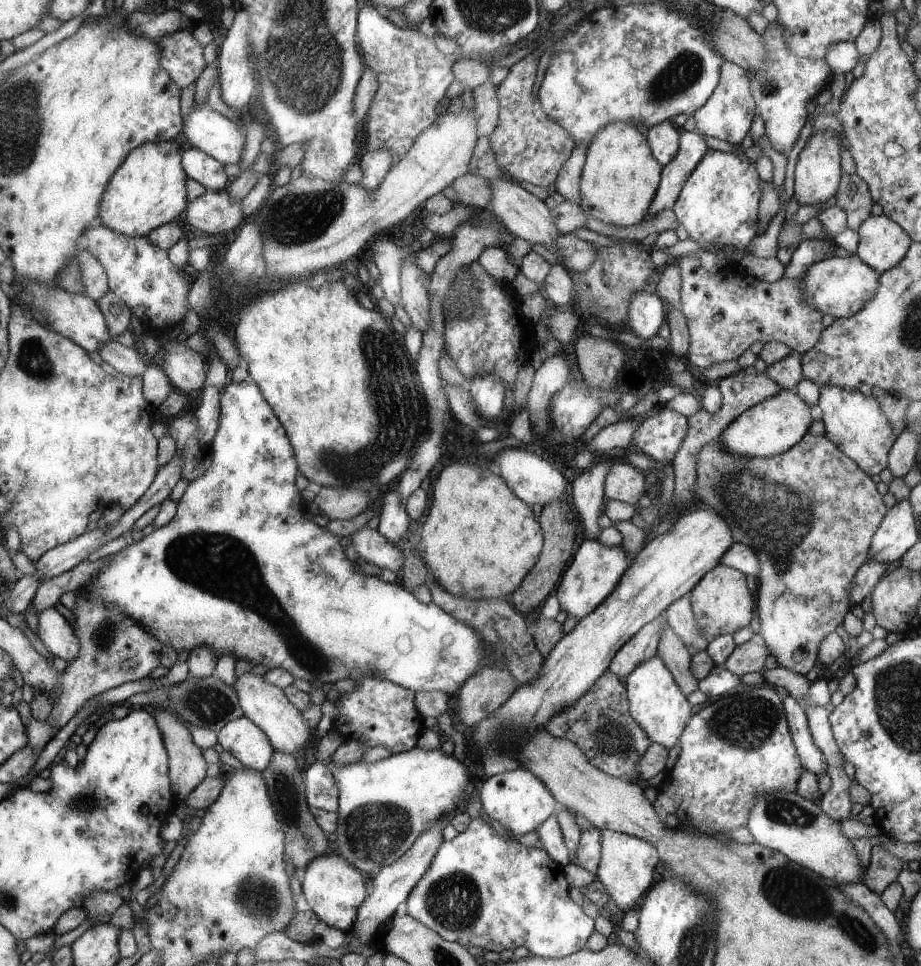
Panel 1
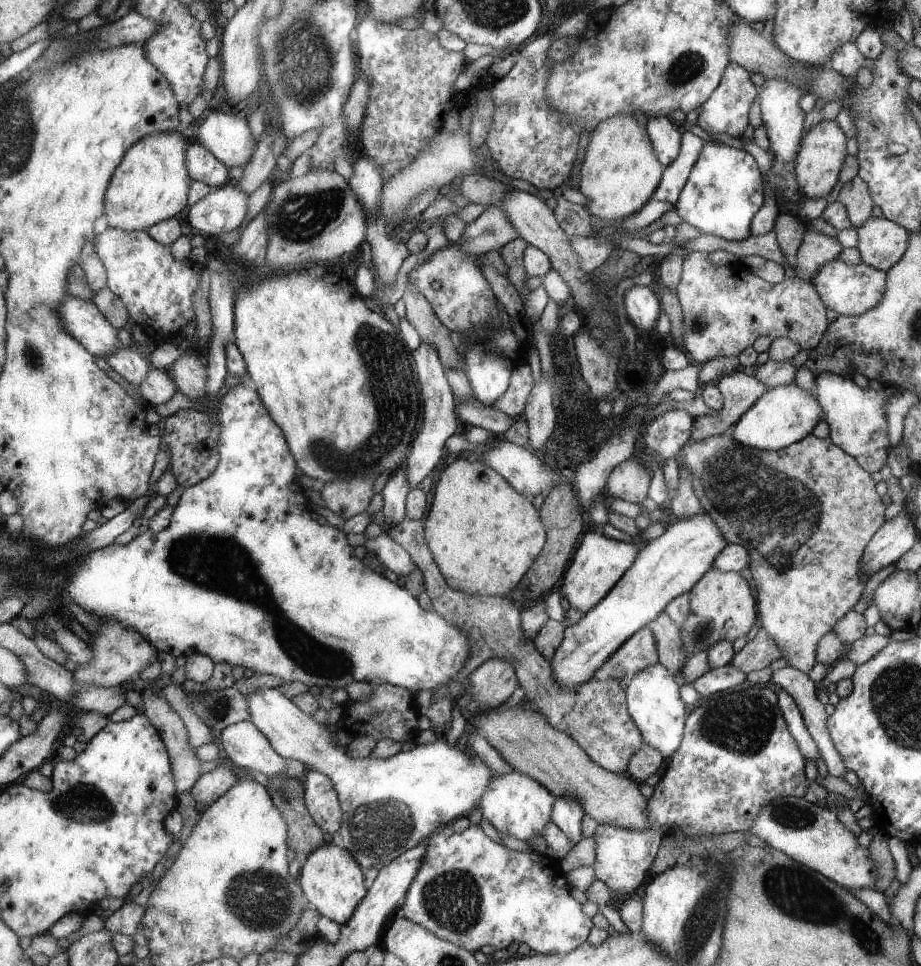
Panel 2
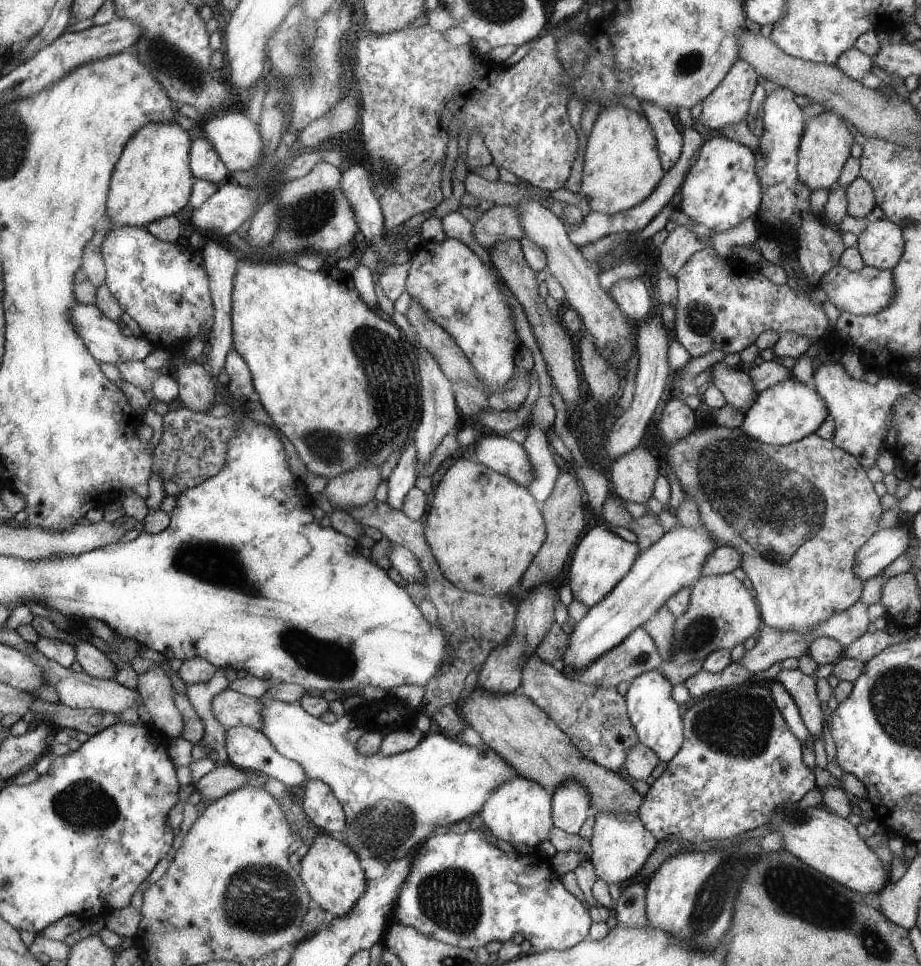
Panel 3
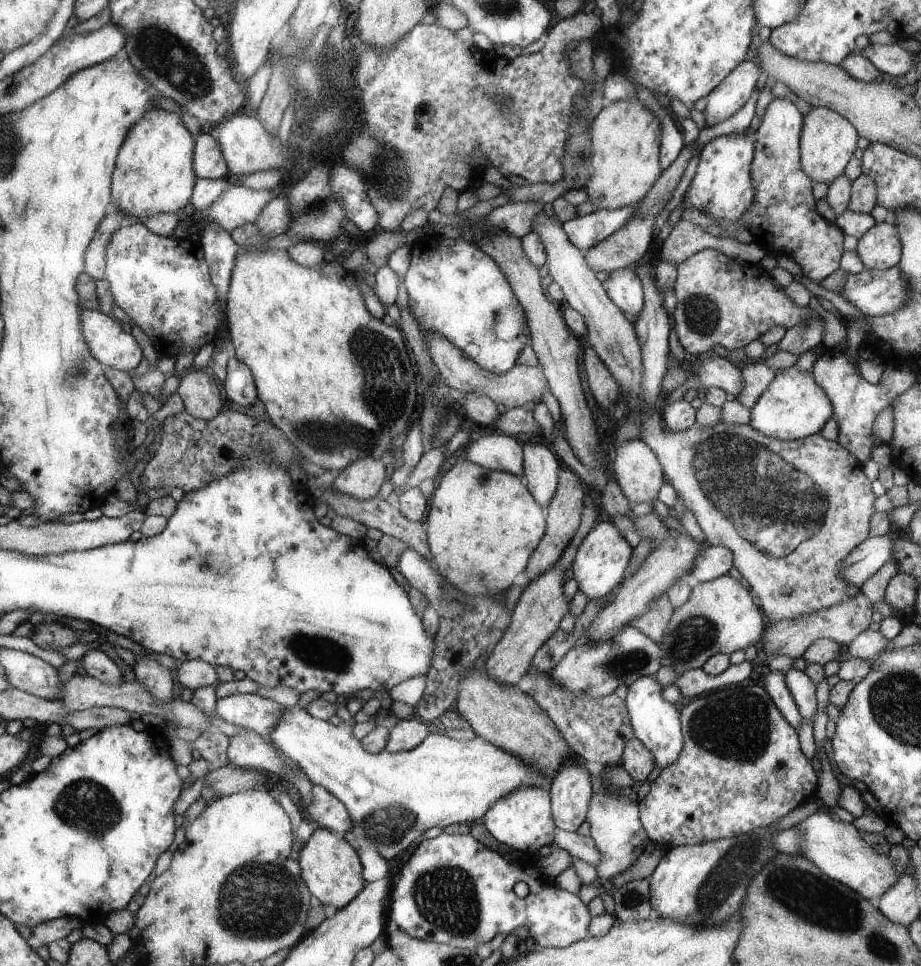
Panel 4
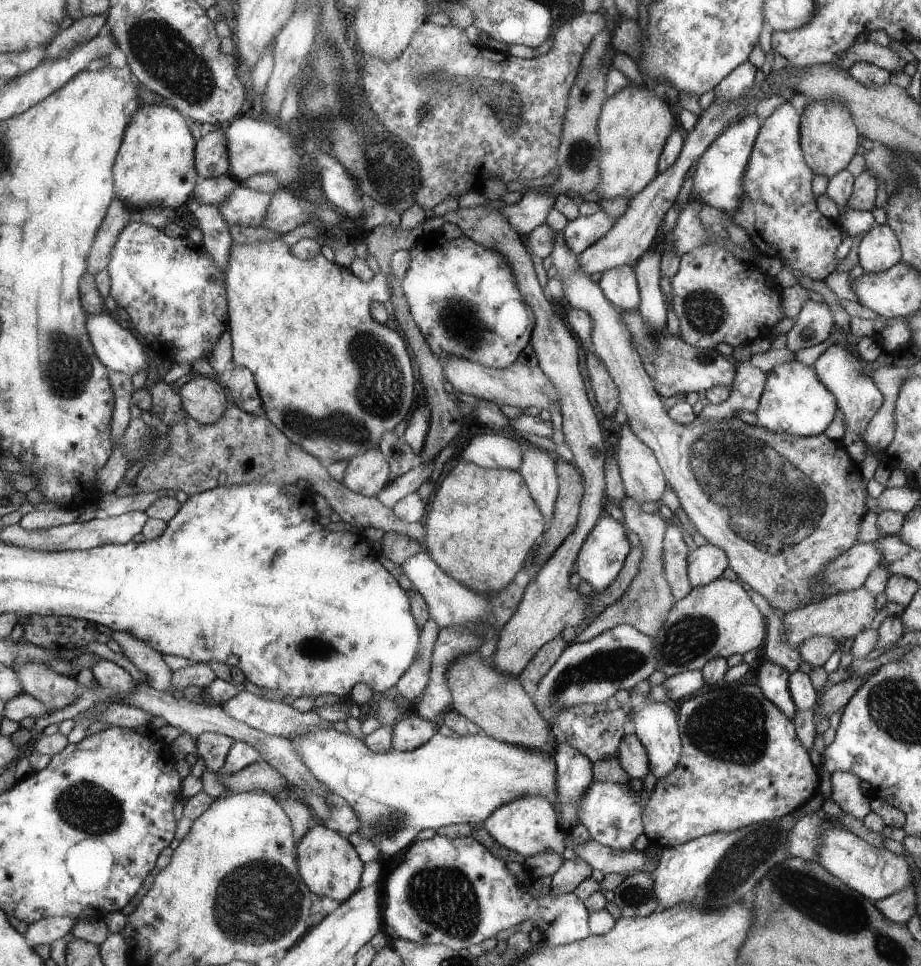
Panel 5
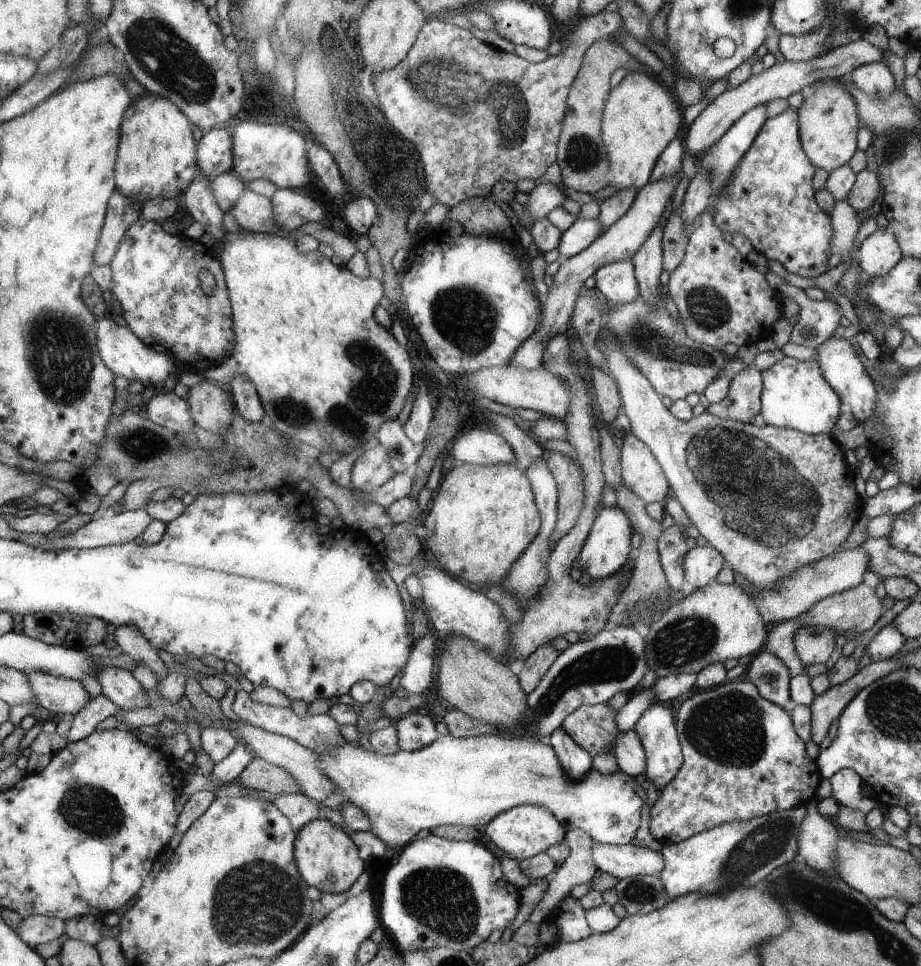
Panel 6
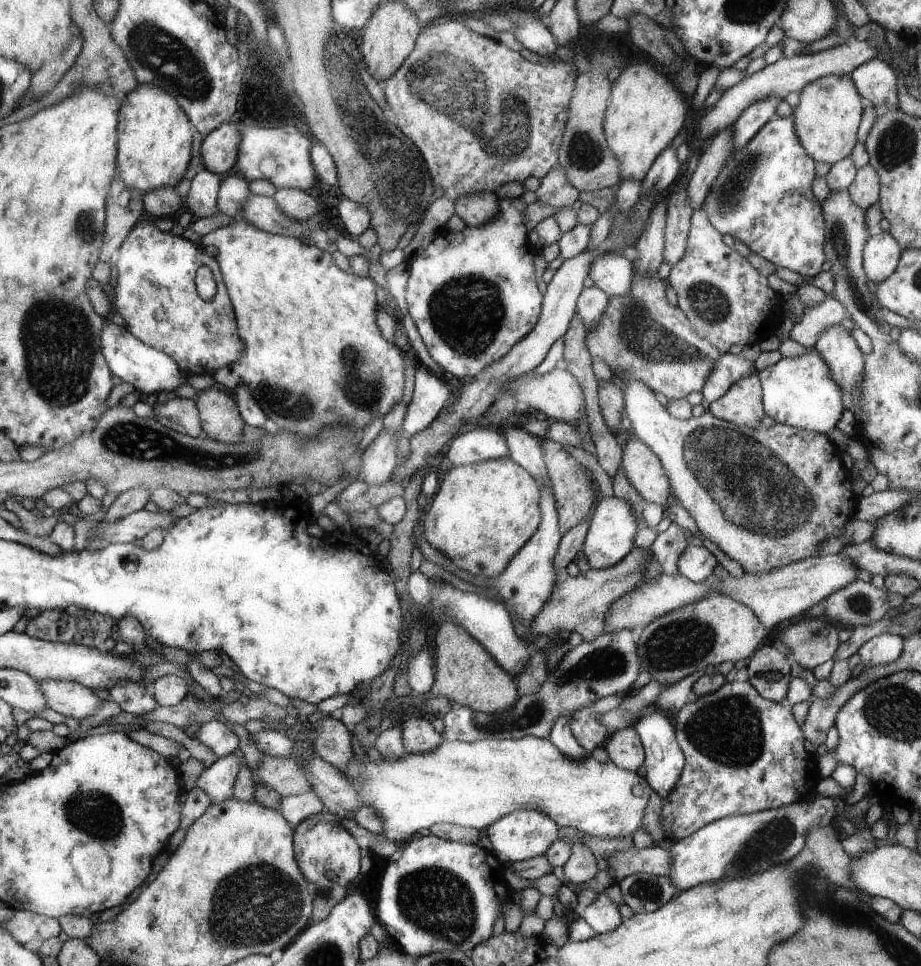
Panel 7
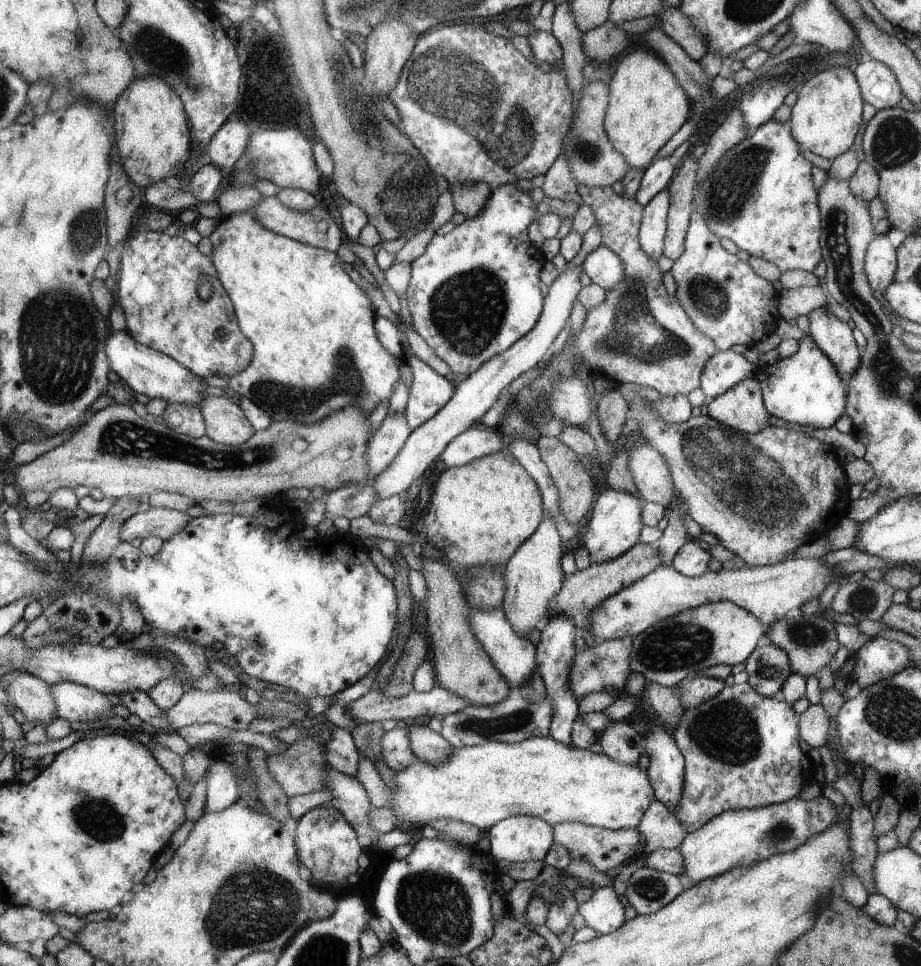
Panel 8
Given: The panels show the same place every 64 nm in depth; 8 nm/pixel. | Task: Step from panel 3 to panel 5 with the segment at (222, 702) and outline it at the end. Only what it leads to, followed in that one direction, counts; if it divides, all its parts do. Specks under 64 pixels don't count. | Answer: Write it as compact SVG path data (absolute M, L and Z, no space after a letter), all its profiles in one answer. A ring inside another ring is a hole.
M245 689L239 690L230 700L222 704L224 704L225 712L233 719L246 723L248 726L269 735L280 735L292 739L298 735L306 735L309 731L318 727L333 728L332 723L321 719L319 714L312 710L301 713L294 709L292 705L259 698L258 695L252 694Z

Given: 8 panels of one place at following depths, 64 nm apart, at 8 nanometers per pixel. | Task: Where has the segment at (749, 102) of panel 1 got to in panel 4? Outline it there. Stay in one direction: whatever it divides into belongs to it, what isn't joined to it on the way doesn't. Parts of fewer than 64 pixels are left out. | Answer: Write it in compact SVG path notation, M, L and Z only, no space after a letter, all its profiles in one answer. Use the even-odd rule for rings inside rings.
M748 58L742 61L716 89L706 97L705 119L708 126L717 125L738 112L754 90L760 67Z

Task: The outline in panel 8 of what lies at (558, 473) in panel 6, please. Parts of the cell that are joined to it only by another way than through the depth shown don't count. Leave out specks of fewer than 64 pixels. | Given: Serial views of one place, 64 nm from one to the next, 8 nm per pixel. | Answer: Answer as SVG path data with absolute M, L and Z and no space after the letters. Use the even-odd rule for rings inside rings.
M541 437L538 438L535 444L538 446L542 460L544 460L548 472L550 472L556 490L558 490L558 506L560 506L562 516L570 524L578 525L578 520L582 516L586 516L586 512L592 508L592 502L594 502L594 480L592 480L590 472L582 466L582 462L576 456L576 452L566 446L565 443L562 443L559 438Z

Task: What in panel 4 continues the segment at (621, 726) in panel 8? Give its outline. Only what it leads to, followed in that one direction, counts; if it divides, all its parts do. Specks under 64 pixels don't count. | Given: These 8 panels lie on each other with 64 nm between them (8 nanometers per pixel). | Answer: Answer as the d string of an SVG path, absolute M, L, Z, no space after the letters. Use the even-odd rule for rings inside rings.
M636 736L625 746L620 764L635 782L640 782L640 780L643 782L646 781L648 774L655 767L651 750L648 750Z

